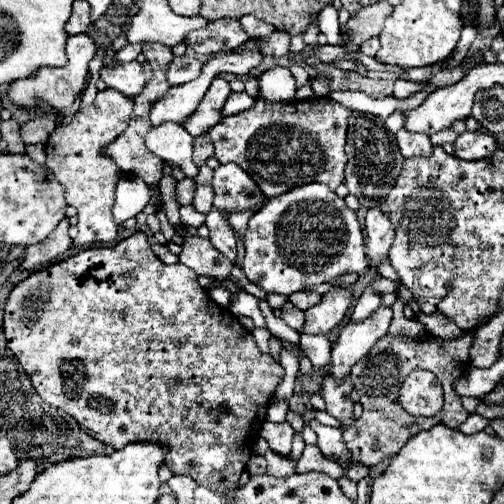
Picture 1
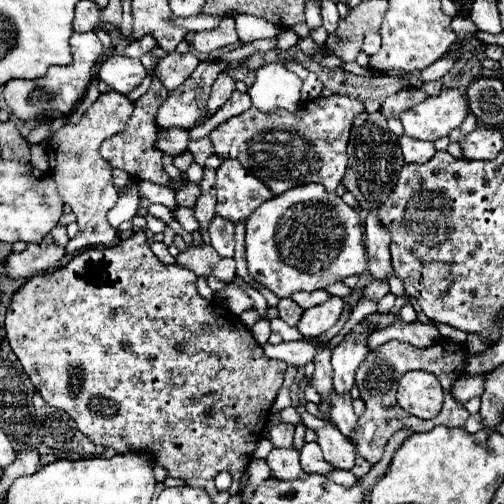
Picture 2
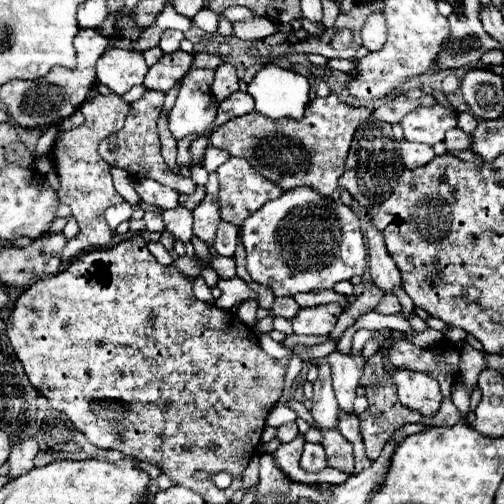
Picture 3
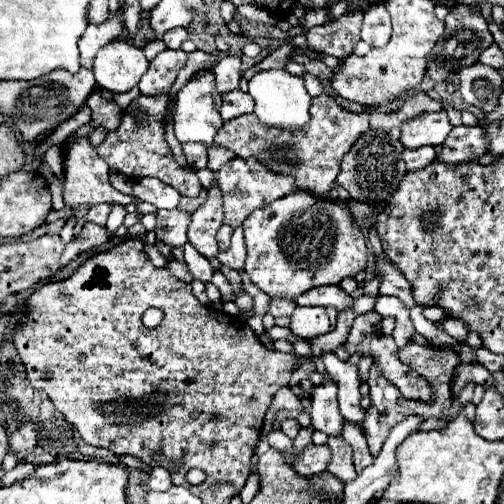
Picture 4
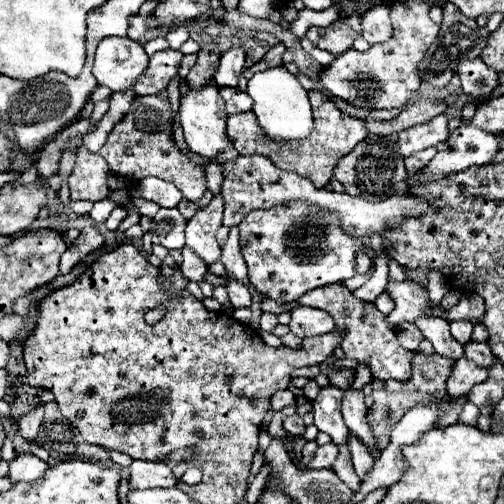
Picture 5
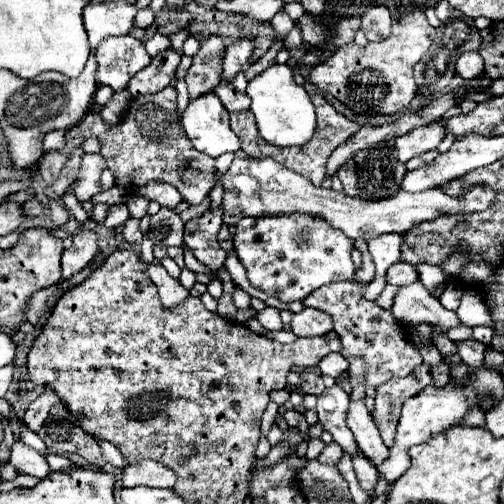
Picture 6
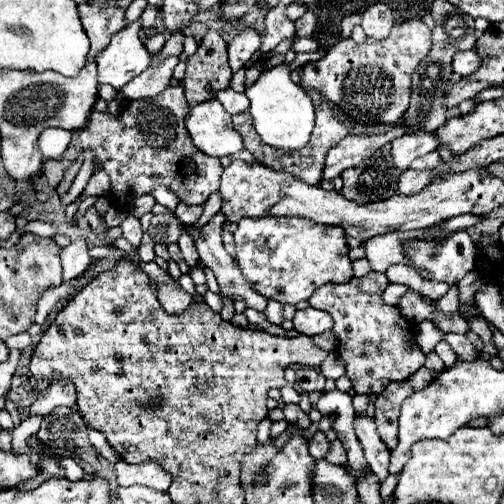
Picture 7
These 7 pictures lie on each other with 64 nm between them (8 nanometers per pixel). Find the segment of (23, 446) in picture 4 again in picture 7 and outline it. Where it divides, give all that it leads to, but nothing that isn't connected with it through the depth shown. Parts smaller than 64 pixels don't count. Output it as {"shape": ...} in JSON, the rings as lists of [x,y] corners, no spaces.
{"shape":[[[56,382],[50,384],[42,394],[38,394],[38,398],[34,400],[34,404],[30,406],[30,416],[48,416],[52,408],[56,406],[74,406],[76,404],[76,388],[72,382]]]}

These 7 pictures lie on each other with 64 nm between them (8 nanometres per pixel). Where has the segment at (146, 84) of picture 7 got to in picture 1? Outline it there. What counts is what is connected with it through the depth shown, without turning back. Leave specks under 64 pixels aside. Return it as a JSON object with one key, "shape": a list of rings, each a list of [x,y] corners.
{"shape":[[[178,56],[170,64],[170,80],[172,80],[172,84],[190,82],[200,76],[200,70],[202,70],[200,60],[190,58],[190,56]]]}

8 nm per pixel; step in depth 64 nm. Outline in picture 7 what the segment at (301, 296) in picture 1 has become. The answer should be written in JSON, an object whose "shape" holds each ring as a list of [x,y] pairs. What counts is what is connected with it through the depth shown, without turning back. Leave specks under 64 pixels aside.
{"shape":[[[370,272],[364,278],[352,278],[344,284],[328,284],[310,296],[310,306],[328,312],[334,318],[338,336],[338,356],[346,362],[346,376],[358,394],[380,394],[386,384],[406,380],[424,366],[424,352],[416,344],[416,326],[400,316],[396,306],[382,302],[382,292],[388,278],[380,272]]]}

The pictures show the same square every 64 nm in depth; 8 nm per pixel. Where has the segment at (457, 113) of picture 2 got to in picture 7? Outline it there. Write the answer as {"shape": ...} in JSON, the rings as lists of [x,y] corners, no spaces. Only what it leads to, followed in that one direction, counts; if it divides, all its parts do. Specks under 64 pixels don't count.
{"shape":[[[418,130],[418,132],[412,132],[412,134],[404,134],[404,136],[396,138],[396,140],[392,140],[394,164],[400,170],[406,170],[412,160],[436,150],[438,144],[440,142],[436,140],[436,134],[432,134],[432,132]]]}

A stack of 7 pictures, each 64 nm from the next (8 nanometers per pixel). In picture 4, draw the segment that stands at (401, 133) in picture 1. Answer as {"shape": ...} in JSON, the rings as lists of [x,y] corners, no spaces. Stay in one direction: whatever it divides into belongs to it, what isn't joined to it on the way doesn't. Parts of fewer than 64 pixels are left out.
{"shape":[[[424,146],[424,148],[416,148],[416,150],[404,150],[402,156],[404,156],[408,172],[414,172],[414,170],[426,168],[436,158],[436,152],[432,146]]]}

